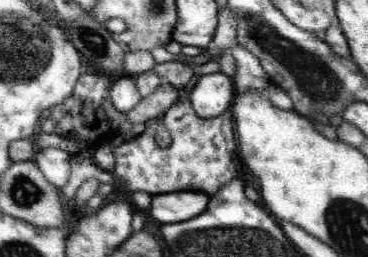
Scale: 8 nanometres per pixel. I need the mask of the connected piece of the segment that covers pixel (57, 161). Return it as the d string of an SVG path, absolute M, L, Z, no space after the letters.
M36 148L31 159L36 163L43 177L51 185L60 188L67 183L72 156L59 148Z

